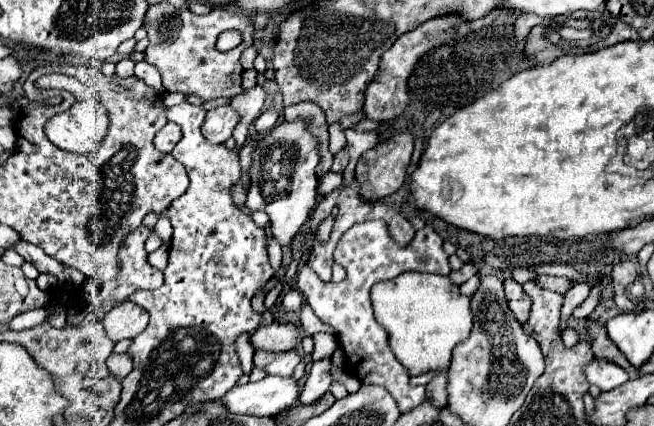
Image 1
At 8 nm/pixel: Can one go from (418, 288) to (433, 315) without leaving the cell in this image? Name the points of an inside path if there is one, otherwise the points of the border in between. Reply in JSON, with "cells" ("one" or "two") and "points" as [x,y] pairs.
{"cells":"one","points":[[427,302]]}

